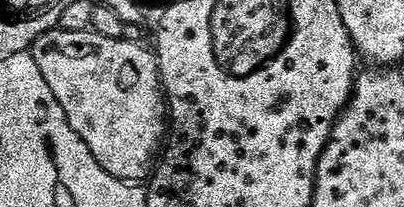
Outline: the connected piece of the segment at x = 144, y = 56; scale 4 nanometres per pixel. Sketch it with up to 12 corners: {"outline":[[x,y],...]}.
{"outline":[[61,27],[36,67],[104,171],[145,182],[168,133],[158,58]]}

